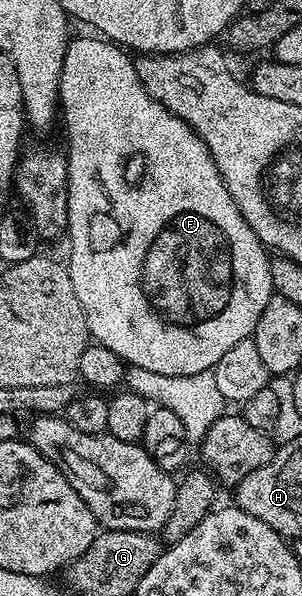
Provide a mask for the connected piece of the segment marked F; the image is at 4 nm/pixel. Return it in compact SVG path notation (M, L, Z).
M97 34L70 39L63 58L63 72L59 82L59 116L65 119L65 140L69 143L67 163L69 166L69 240L68 272L79 305L86 315L89 335L94 341L107 350L115 350L119 358L129 366L143 366L143 370L155 370L155 374L199 374L214 368L238 342L250 339L255 326L259 322L259 314L263 314L263 306L274 296L271 282L271 259L261 239L247 226L243 214L239 214L239 206L231 198L219 170L215 166L215 158L211 158L211 150L199 138L199 134L183 118L171 114L155 98L147 94L143 82L139 82L139 74L134 57L126 49L116 45L112 40Z

